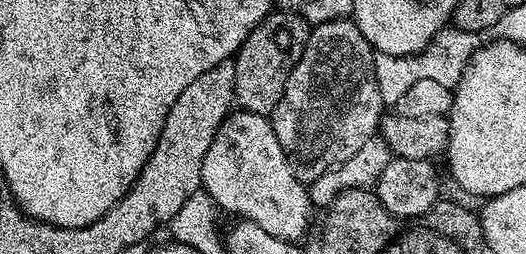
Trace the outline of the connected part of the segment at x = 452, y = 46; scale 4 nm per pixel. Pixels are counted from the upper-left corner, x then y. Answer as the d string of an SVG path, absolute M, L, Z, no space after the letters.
M444 28L440 34L436 34L431 39L430 44L419 54L398 58L397 56L376 53L375 79L384 103L394 104L412 84L417 84L417 80L437 80L437 84L455 87L461 80L463 69L467 67L468 60L480 45L480 35L454 28Z

